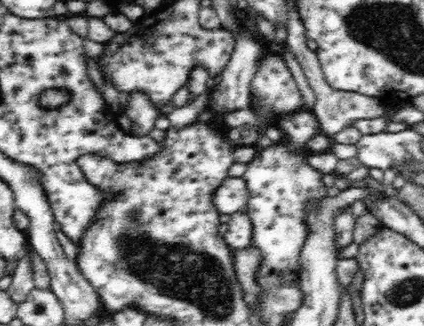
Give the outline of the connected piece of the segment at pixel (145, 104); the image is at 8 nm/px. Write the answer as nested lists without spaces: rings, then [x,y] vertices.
[[[131,92],[128,104],[122,109],[131,121],[130,134],[133,136],[147,136],[155,128],[155,120],[159,118],[159,108],[142,92]]]

